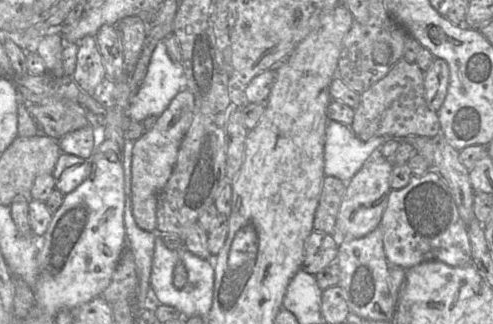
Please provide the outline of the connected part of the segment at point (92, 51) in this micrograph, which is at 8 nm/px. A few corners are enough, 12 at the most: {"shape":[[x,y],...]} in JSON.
{"shape":[[95,36],[78,42],[71,77],[91,96],[106,77]]}

